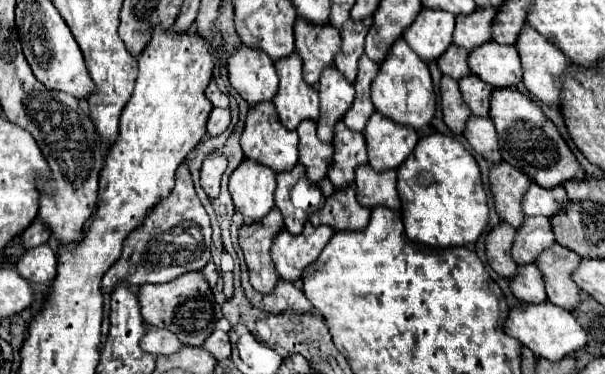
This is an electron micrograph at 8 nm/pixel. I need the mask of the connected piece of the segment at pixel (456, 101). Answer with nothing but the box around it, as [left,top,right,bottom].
[440,75,472,135]

